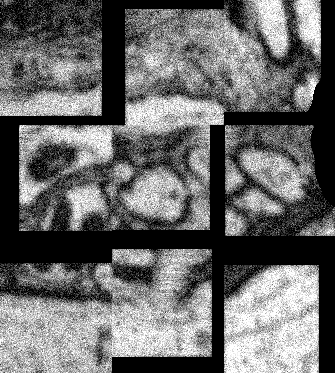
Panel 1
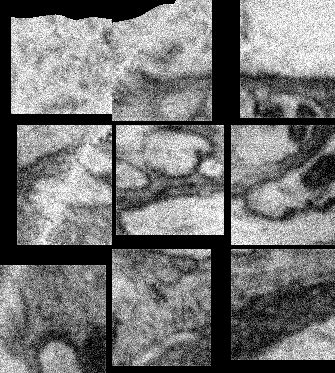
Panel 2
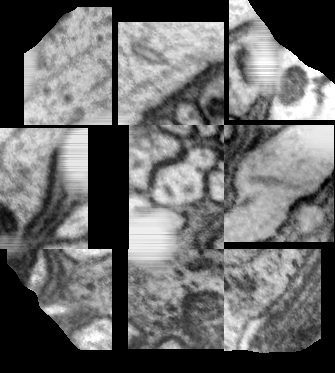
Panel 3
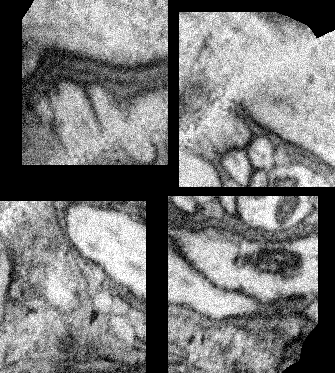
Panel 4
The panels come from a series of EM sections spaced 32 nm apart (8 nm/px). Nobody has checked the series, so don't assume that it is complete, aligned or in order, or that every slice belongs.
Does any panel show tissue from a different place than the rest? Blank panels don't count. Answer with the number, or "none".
none

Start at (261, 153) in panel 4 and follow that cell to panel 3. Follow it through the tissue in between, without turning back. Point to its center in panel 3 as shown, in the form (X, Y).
(187, 117)

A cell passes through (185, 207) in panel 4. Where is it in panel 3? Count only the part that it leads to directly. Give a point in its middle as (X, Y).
(220, 188)

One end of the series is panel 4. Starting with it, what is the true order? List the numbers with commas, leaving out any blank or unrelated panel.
4, 1, 2, 3

